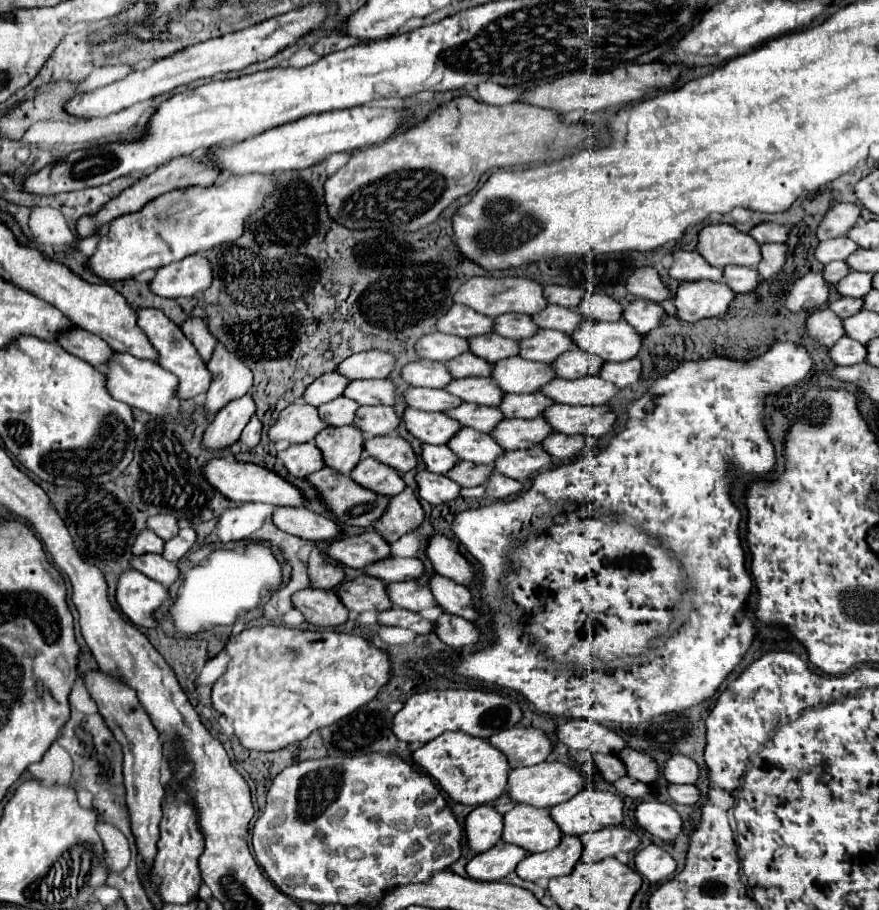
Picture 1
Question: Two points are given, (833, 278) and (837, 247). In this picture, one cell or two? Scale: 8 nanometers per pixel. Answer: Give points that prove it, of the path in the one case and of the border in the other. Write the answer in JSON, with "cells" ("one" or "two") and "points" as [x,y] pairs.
{"cells":"two","points":[[823,265],[840,260],[846,261]]}

